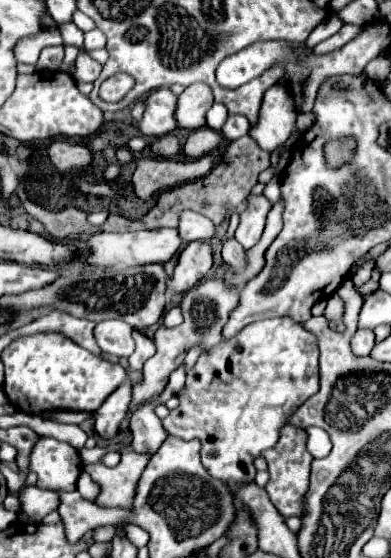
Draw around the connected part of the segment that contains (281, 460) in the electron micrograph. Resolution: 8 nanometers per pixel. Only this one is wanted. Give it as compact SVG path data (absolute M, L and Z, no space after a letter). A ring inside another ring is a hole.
M284 426L280 432L280 440L272 450L264 452L264 458L270 466L270 482L266 492L270 492L272 504L280 510L282 516L300 516L304 512L304 494L308 492L308 476L310 476L310 462L314 460L312 454L306 450L306 430L296 426Z

